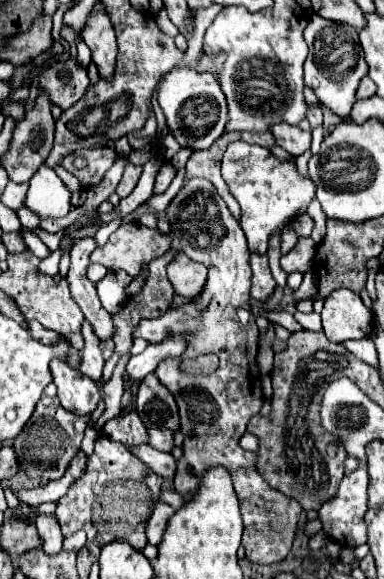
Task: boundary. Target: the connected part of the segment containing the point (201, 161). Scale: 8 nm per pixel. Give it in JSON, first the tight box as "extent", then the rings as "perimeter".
{"extent":[185,133,241,221],"perimeter":[[[225,133],[225,135],[221,135],[221,137],[211,145],[211,149],[193,153],[193,155],[189,157],[187,165],[185,165],[185,183],[187,183],[189,179],[195,179],[195,177],[205,177],[205,179],[209,179],[209,181],[215,185],[215,189],[219,191],[219,195],[223,197],[223,201],[227,203],[231,215],[233,215],[237,221],[241,221],[241,209],[239,209],[237,201],[231,197],[225,181],[221,179],[219,164],[221,163],[225,149],[227,149],[227,145],[229,145],[231,141],[237,141],[237,139],[239,139],[239,133]]]}

